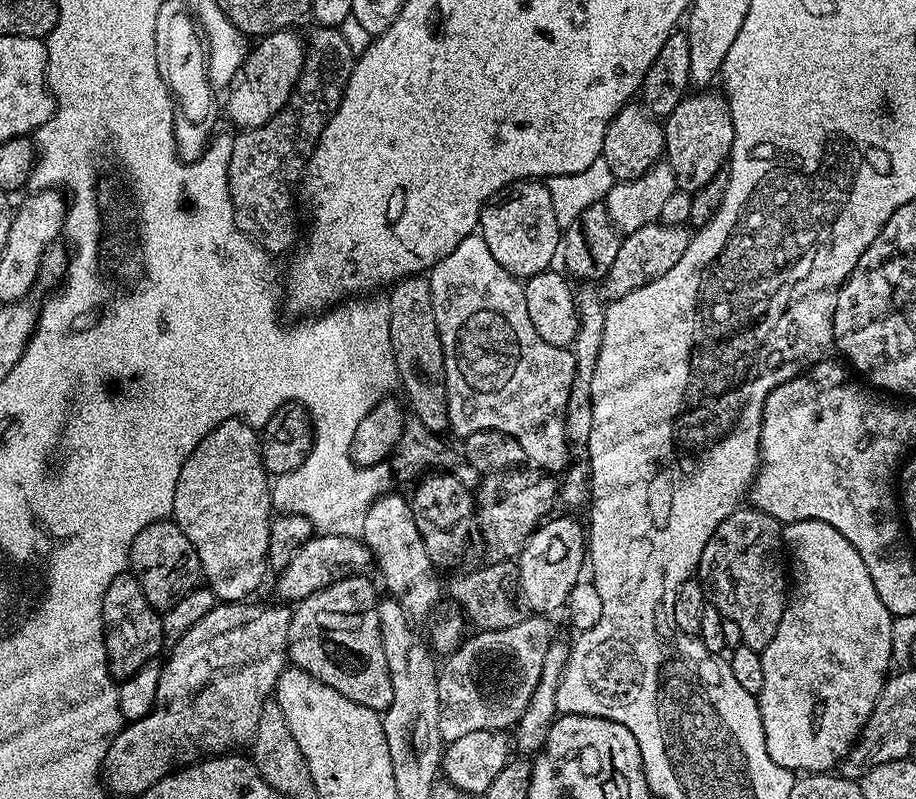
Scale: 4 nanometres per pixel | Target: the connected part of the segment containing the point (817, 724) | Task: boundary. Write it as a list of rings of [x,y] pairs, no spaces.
[[[799,520],[793,524],[783,525],[782,535],[787,555],[790,557],[790,595],[782,614],[782,622],[778,622],[778,634],[770,638],[770,646],[766,646],[760,653],[762,690],[758,703],[762,714],[762,730],[766,734],[766,754],[770,754],[770,758],[778,762],[778,766],[788,769],[793,774],[828,774],[843,761],[855,744],[856,737],[864,729],[864,724],[870,718],[880,692],[884,689],[884,681],[890,675],[893,617],[886,610],[886,606],[882,606],[882,598],[878,598],[878,590],[874,590],[874,582],[870,578],[870,570],[866,570],[866,562],[862,562],[862,554],[858,554],[858,550],[854,550],[850,541],[842,538],[842,534],[834,530],[834,526],[821,520]]]

